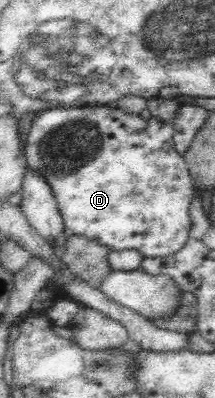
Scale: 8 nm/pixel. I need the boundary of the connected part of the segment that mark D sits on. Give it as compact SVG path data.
M82 106L82 108L48 108L34 115L30 126L27 145L24 150L27 166L40 171L50 183L52 192L57 200L58 208L62 213L66 238L73 235L84 236L90 240L96 240L99 244L110 250L134 250L143 258L157 258L173 256L188 243L192 221L190 221L190 203L194 196L193 184L182 153L175 147L174 127L172 123L159 123L153 118L144 121L138 114L128 114L119 107L106 106Z

